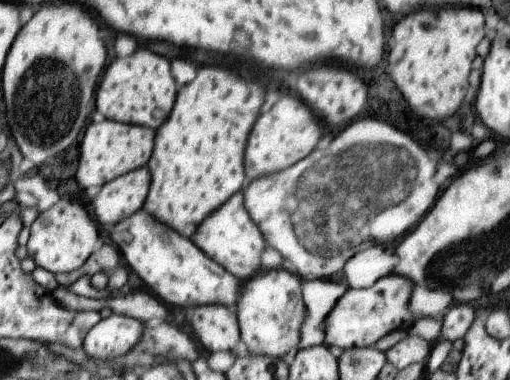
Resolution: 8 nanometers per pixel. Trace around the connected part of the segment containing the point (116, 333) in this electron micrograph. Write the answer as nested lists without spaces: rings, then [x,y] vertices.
[[[111,313],[108,318],[100,319],[87,333],[82,341],[80,348],[86,356],[99,361],[108,361],[118,359],[120,356],[130,352],[131,348],[143,336],[143,321],[134,320],[132,317],[120,316]]]

